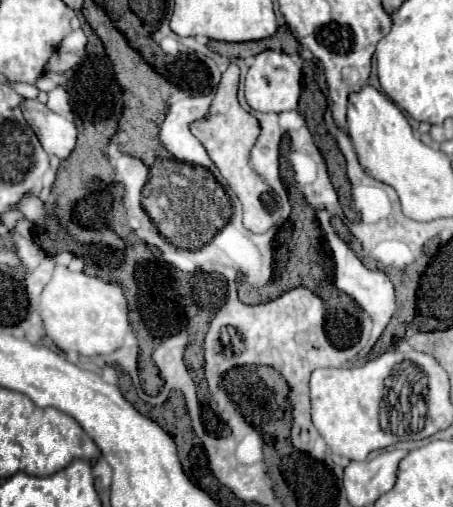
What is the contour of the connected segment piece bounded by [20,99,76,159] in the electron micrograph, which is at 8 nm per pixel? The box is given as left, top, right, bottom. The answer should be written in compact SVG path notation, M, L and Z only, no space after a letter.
M24 99L20 109L46 153L58 155L60 159L66 159L72 153L76 145L76 125L72 121L50 111L38 99Z

